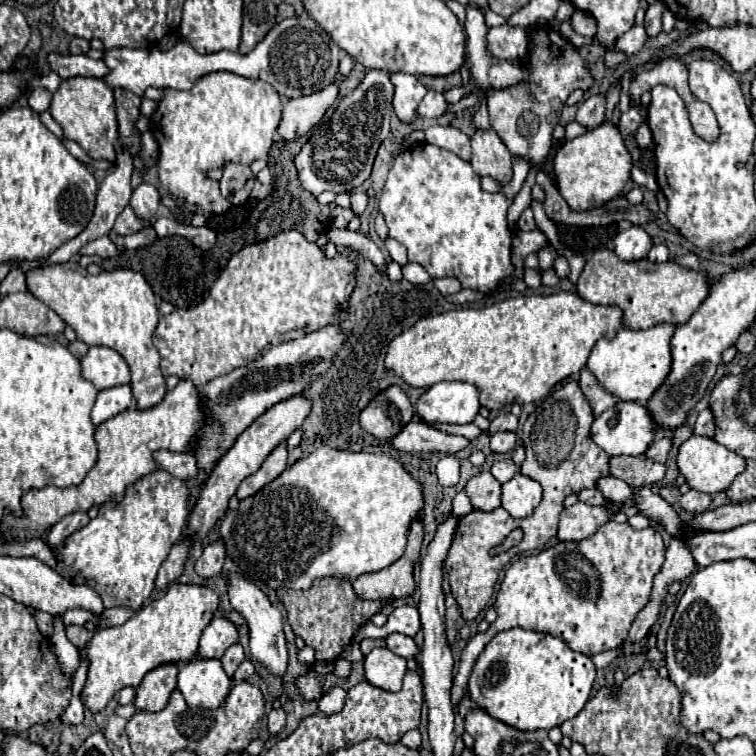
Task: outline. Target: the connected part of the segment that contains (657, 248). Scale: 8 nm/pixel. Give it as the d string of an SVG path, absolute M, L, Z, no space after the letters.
M663 243L653 245L651 251L649 251L649 257L647 257L647 259L649 259L649 261L657 261L657 263L667 261L667 259L669 259L669 249L667 249L667 245L663 245Z

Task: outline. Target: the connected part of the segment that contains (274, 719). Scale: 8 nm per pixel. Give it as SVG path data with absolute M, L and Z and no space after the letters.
M279 707L279 709L271 709L269 713L269 733L275 735L279 731L283 731L285 727L285 711Z

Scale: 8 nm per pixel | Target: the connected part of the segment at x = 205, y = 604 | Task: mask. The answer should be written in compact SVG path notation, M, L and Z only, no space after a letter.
M173 583L167 593L149 605L143 605L135 617L123 625L99 629L87 645L81 647L79 657L89 659L87 681L81 689L83 705L99 713L123 687L137 687L147 671L163 663L189 661L197 655L201 631L209 625L219 607L219 597L213 589L203 585Z

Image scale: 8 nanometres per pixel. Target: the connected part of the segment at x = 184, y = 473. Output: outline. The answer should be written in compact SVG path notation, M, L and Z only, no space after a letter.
M159 449L159 451L155 451L153 459L159 465L159 469L169 471L177 479L185 481L185 479L191 479L197 475L197 461L189 453L173 453L167 449Z

